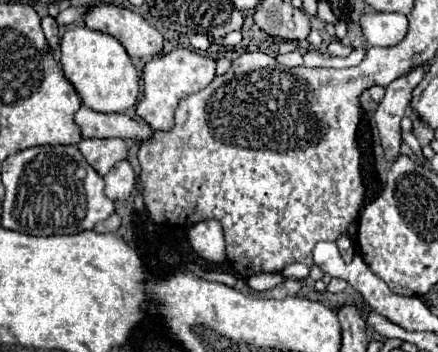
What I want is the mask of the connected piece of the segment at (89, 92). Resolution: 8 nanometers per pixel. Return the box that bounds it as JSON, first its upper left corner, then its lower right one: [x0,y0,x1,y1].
[60,24,138,112]

